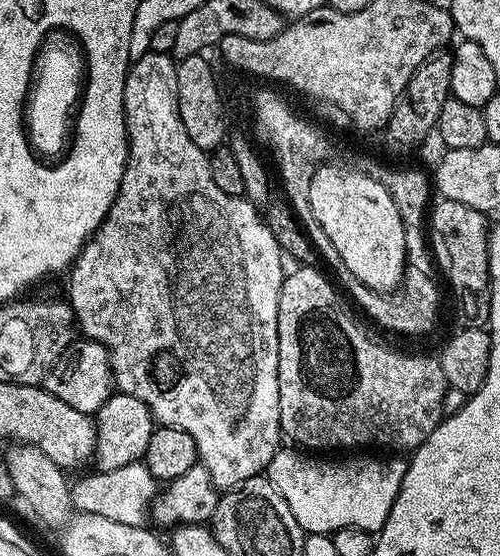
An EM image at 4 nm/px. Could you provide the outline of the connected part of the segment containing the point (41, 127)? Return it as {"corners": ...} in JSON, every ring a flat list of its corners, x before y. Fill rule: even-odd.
{"corners":[[63,27,49,29,40,36,35,48,30,50,32,63,28,66,28,130,27,155,35,159,64,159,75,152,75,143,79,143,79,122,83,120,83,111,94,94,91,85,91,51,89,44,83,39,81,29,65,30]]}

